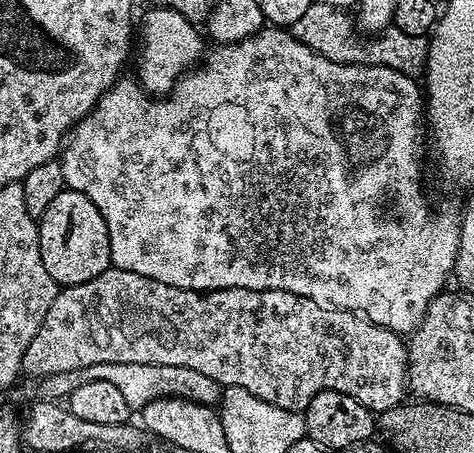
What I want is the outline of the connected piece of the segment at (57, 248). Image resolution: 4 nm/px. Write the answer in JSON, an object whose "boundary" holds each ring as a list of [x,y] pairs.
{"boundary":[[[65,187],[55,199],[51,199],[51,207],[43,211],[43,215],[37,221],[37,242],[41,252],[41,262],[47,269],[47,275],[55,279],[58,286],[78,285],[88,281],[96,281],[101,276],[101,272],[110,268],[109,260],[109,236],[107,235],[103,219],[99,211],[81,193]]]}

